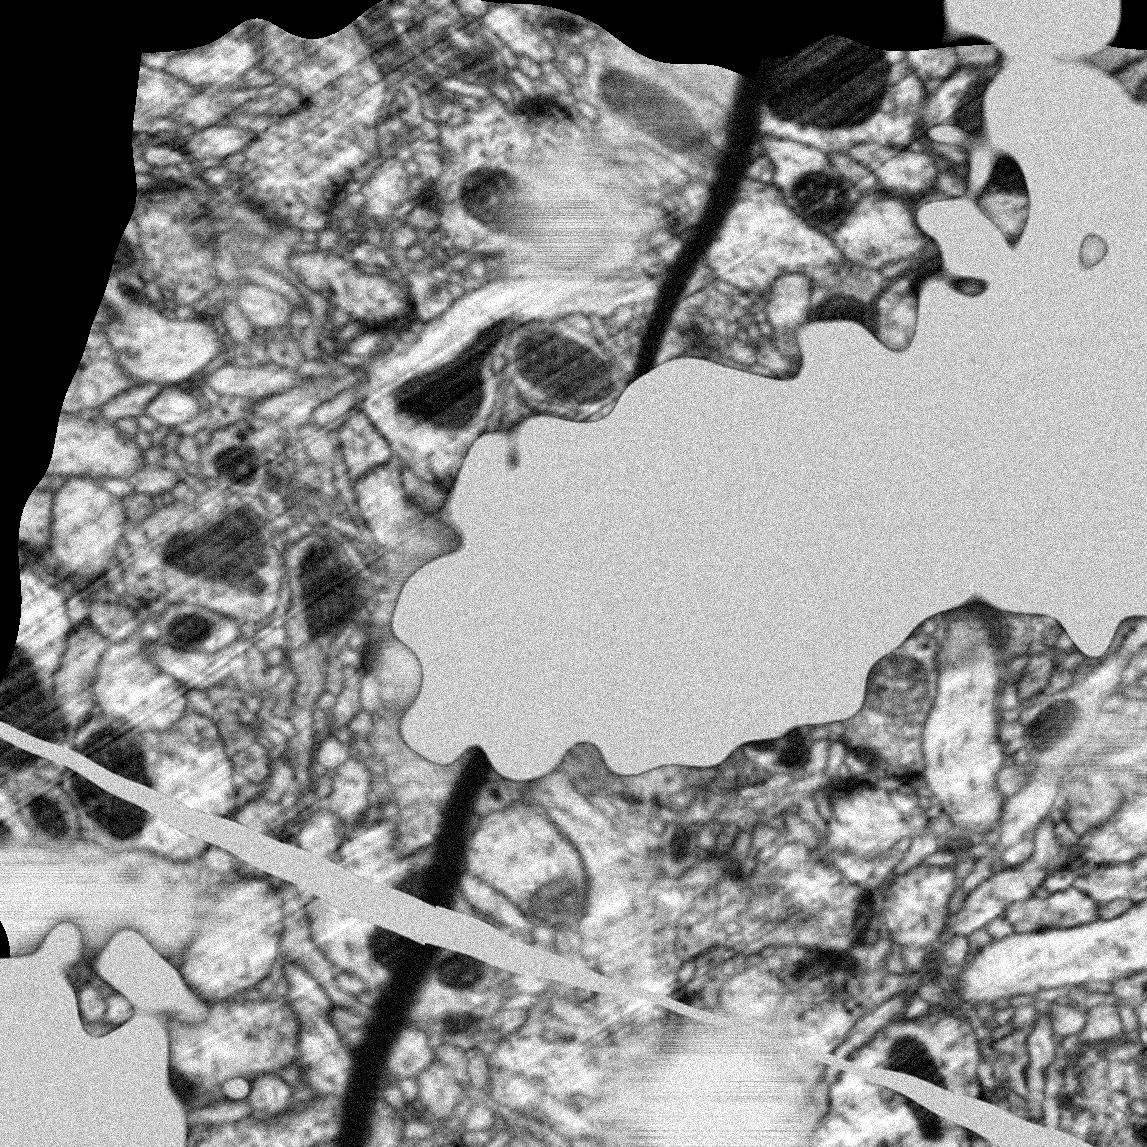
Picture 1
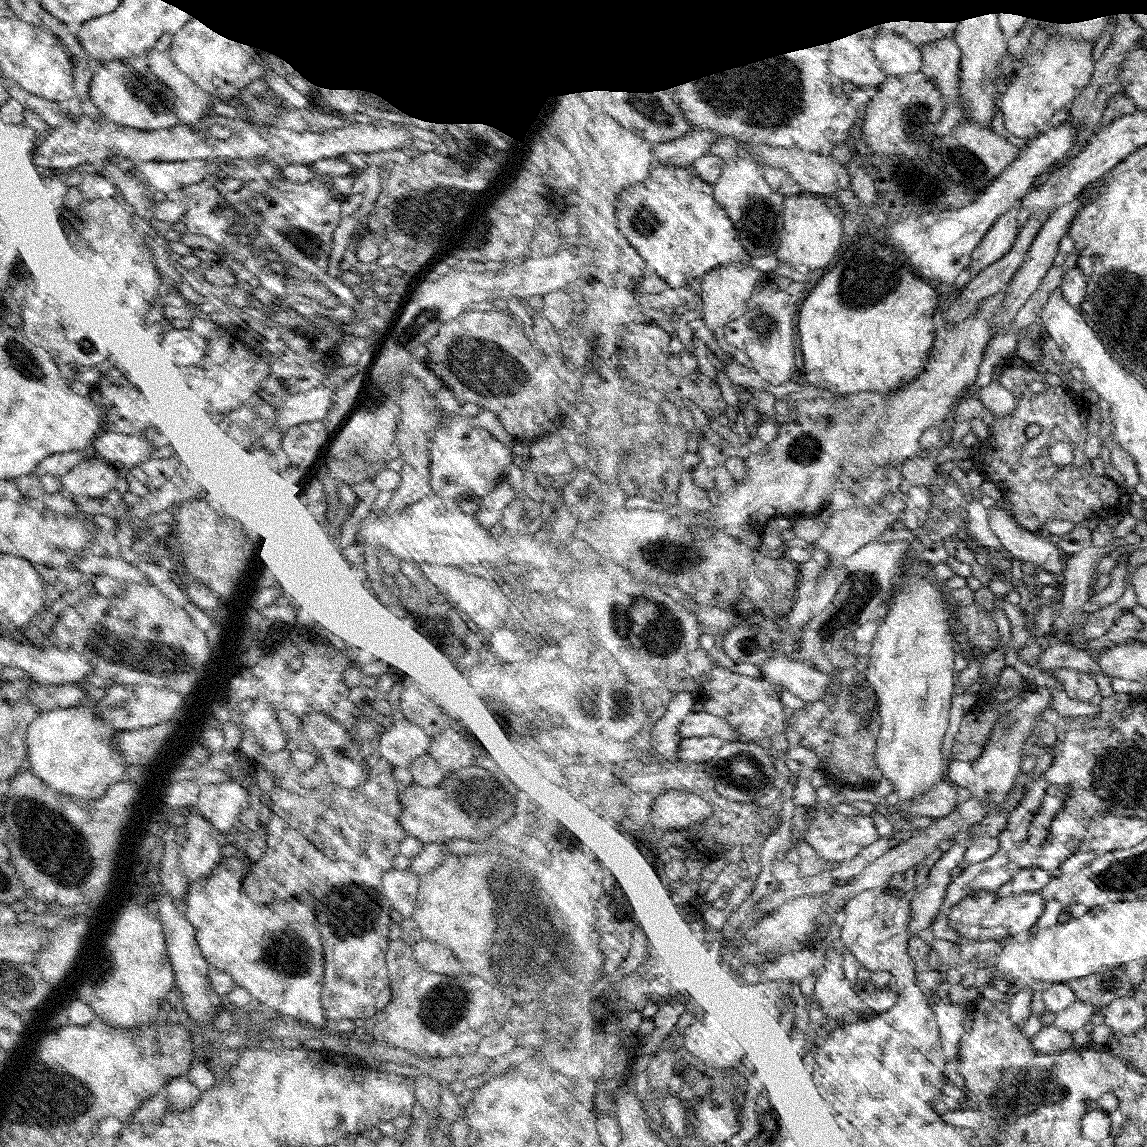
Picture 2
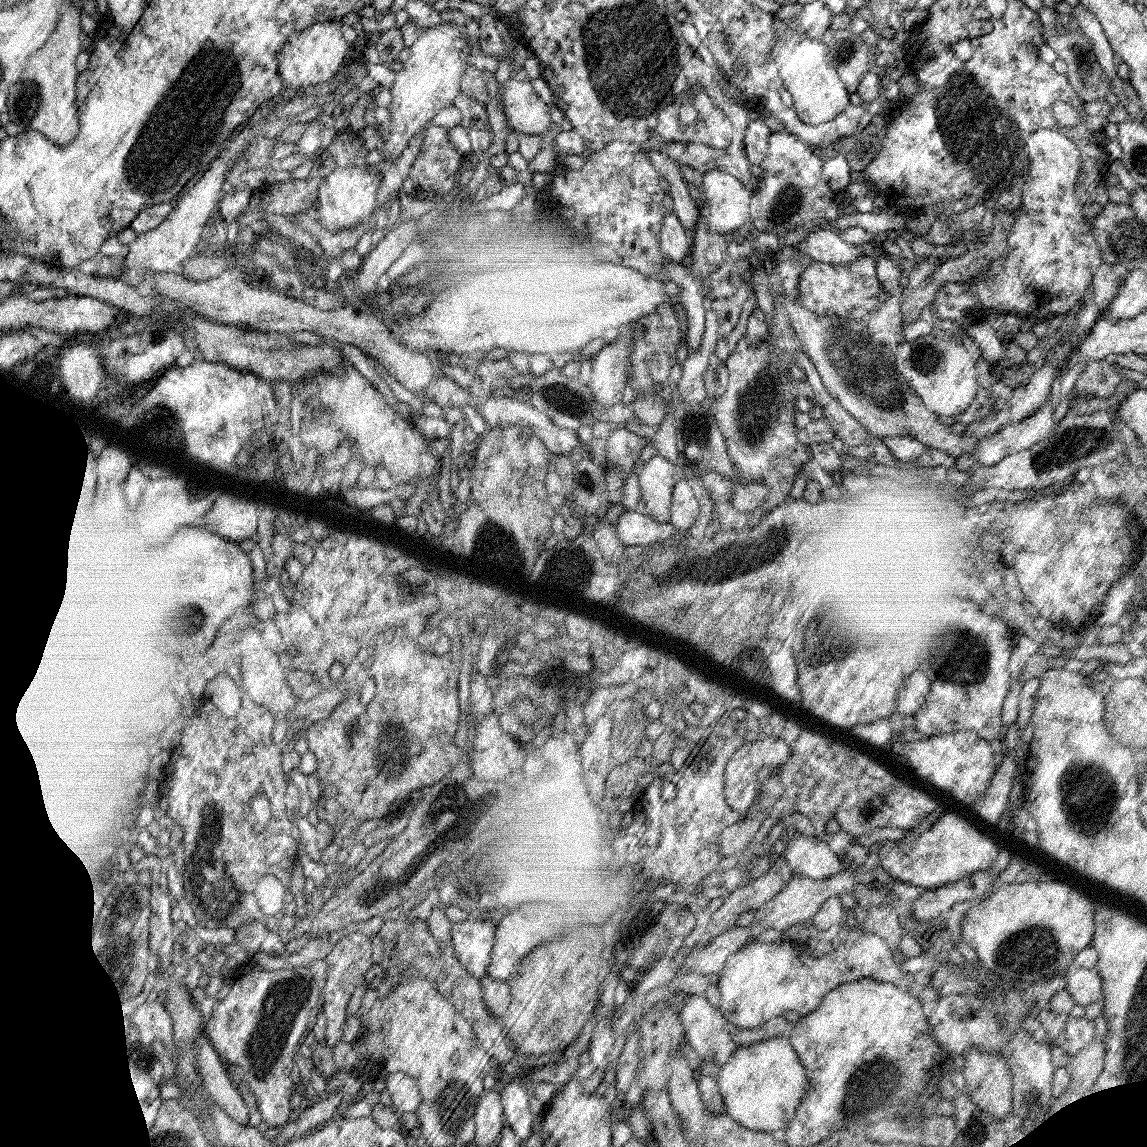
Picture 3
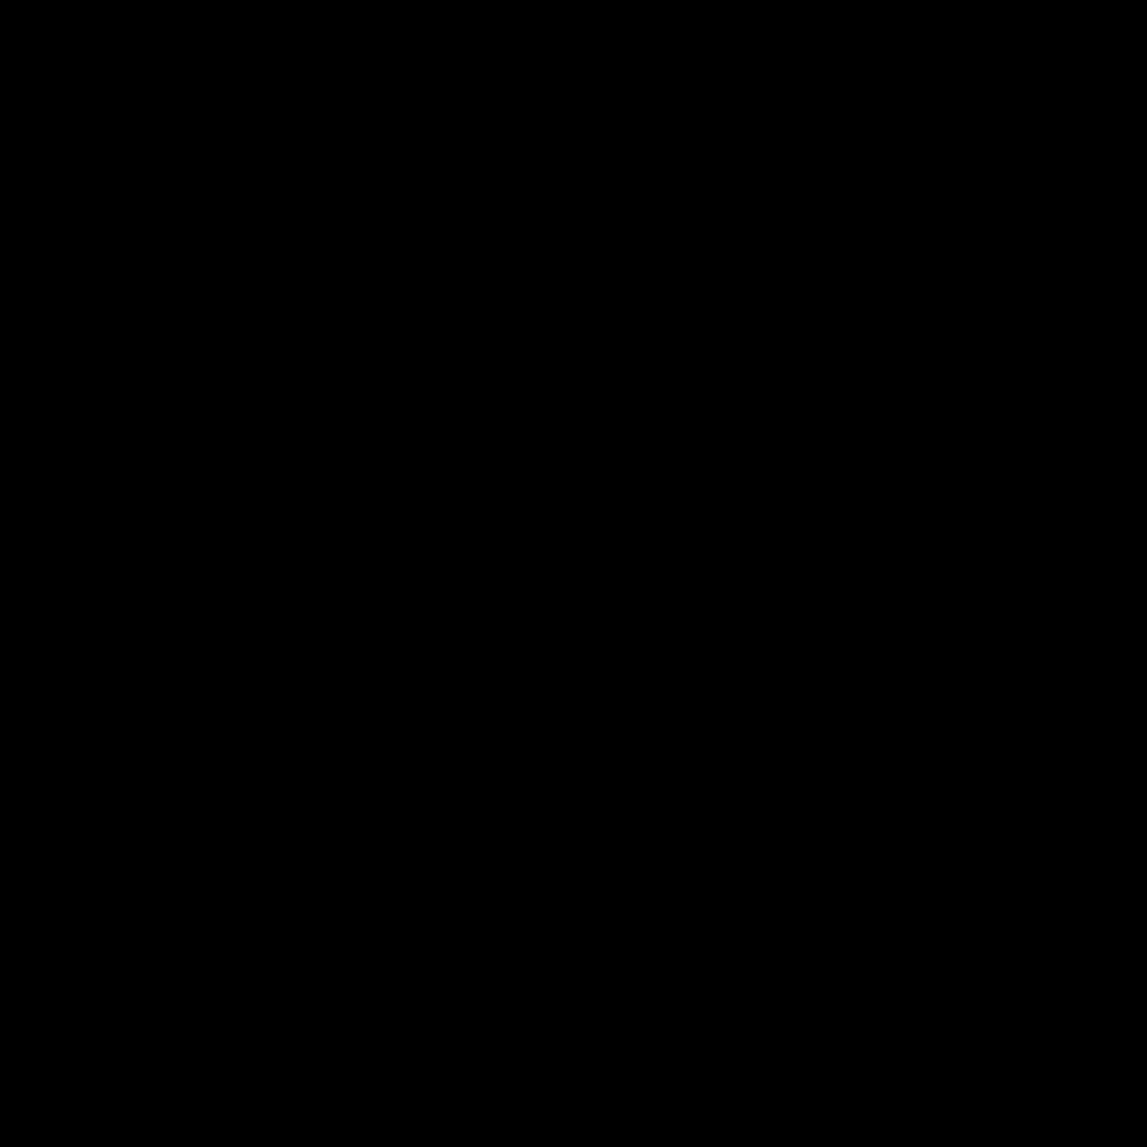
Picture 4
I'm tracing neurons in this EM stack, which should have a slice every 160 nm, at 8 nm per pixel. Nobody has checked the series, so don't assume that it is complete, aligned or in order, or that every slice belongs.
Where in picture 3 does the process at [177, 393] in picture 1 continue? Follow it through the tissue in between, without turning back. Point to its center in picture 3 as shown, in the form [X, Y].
[517, 1113]

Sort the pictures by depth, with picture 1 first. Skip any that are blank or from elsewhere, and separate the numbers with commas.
1, 2, 3

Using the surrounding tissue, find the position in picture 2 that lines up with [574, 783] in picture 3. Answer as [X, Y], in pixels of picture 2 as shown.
[414, 542]

